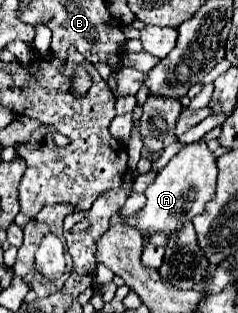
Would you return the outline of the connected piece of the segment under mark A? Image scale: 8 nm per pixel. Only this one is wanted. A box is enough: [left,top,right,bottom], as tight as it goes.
[126,142,216,234]

